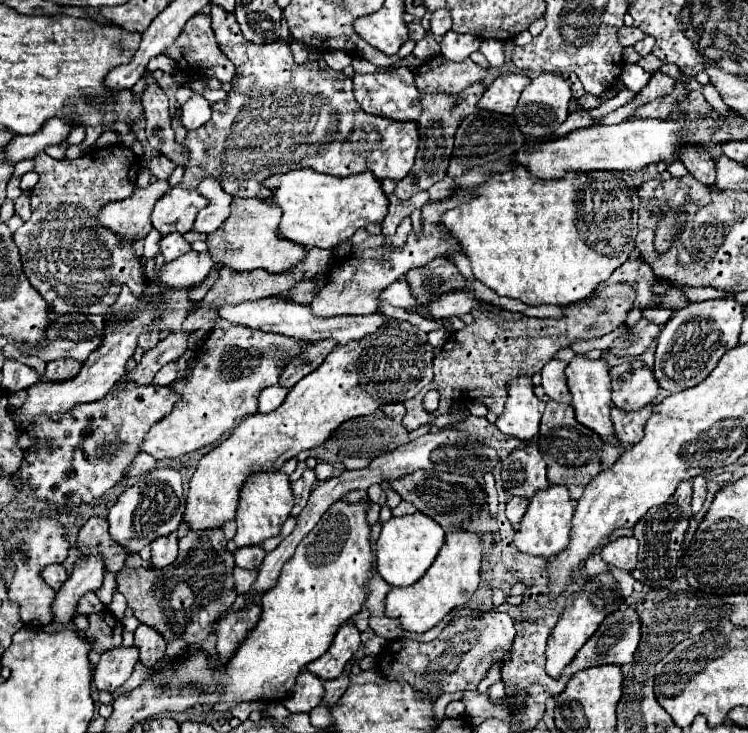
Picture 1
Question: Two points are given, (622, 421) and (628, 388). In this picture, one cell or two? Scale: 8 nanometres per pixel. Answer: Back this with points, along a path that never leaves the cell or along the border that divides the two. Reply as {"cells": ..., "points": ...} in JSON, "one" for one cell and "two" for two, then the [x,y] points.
{"cells":"two","points":[[613,406],[620,408],[621,410],[637,411],[641,410],[641,408],[645,408],[645,406],[649,406],[649,404],[653,404]]}

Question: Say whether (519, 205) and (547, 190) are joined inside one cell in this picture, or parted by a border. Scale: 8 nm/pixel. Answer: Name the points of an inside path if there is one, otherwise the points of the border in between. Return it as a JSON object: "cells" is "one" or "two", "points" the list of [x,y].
{"cells":"one","points":[[525,210]]}

